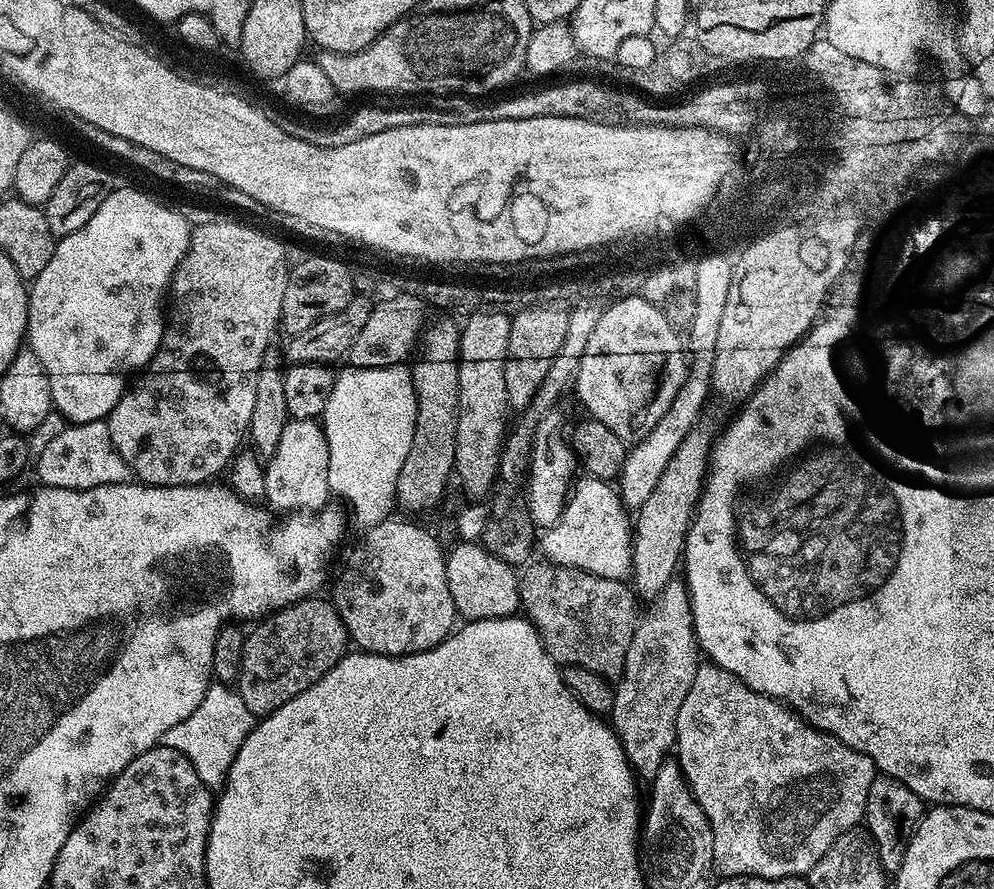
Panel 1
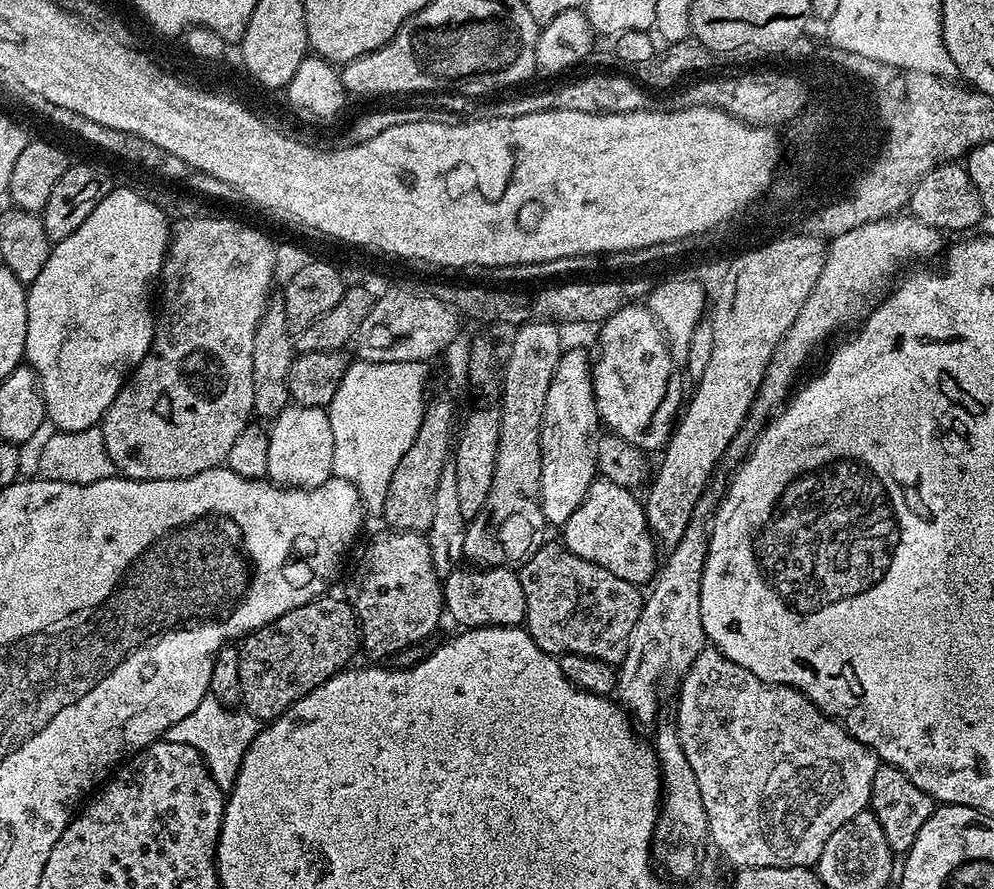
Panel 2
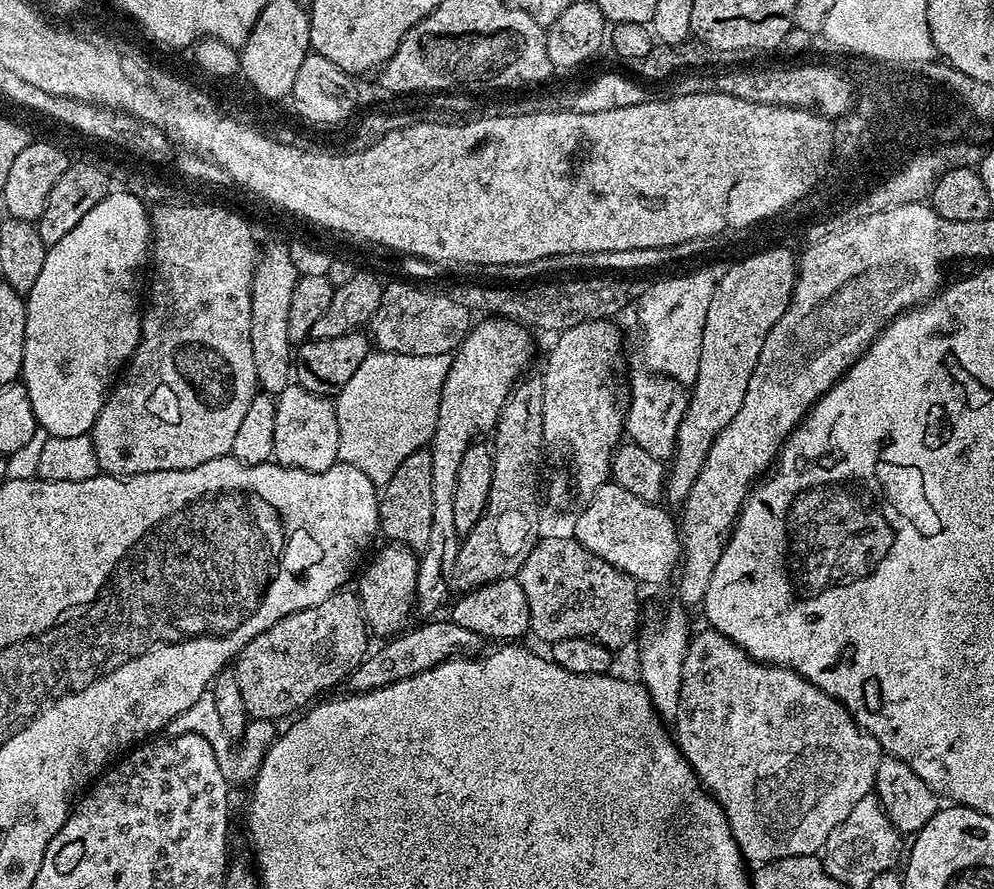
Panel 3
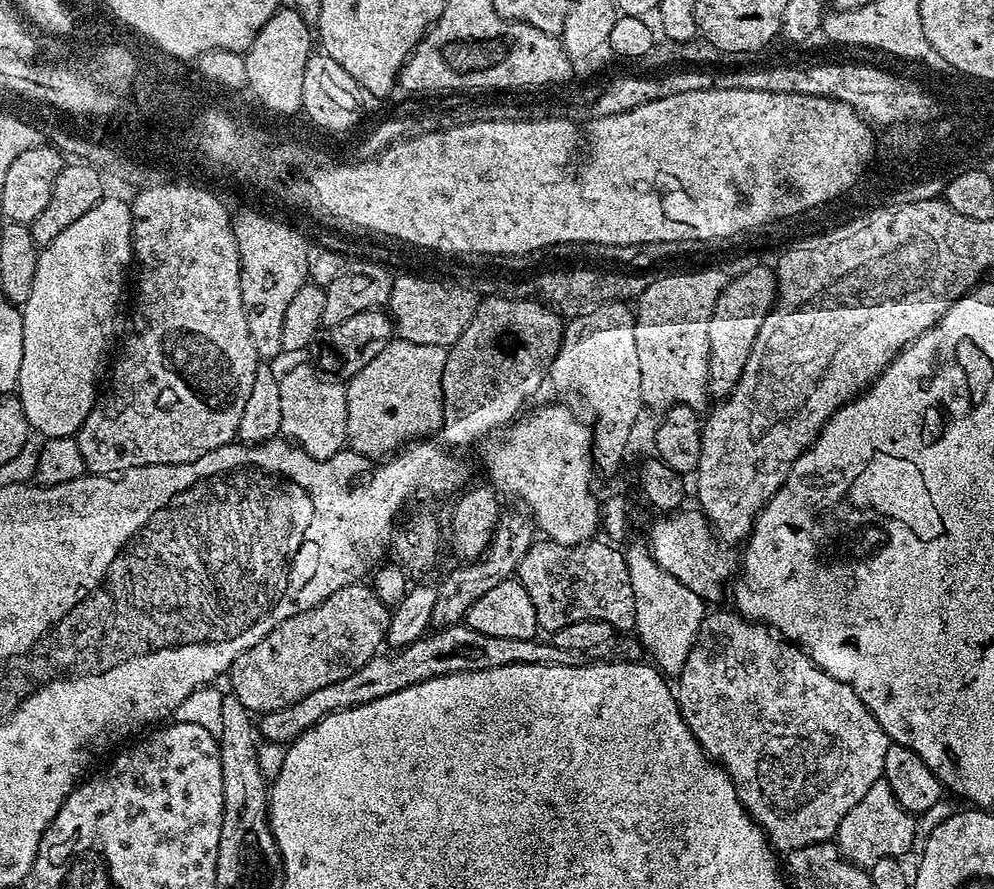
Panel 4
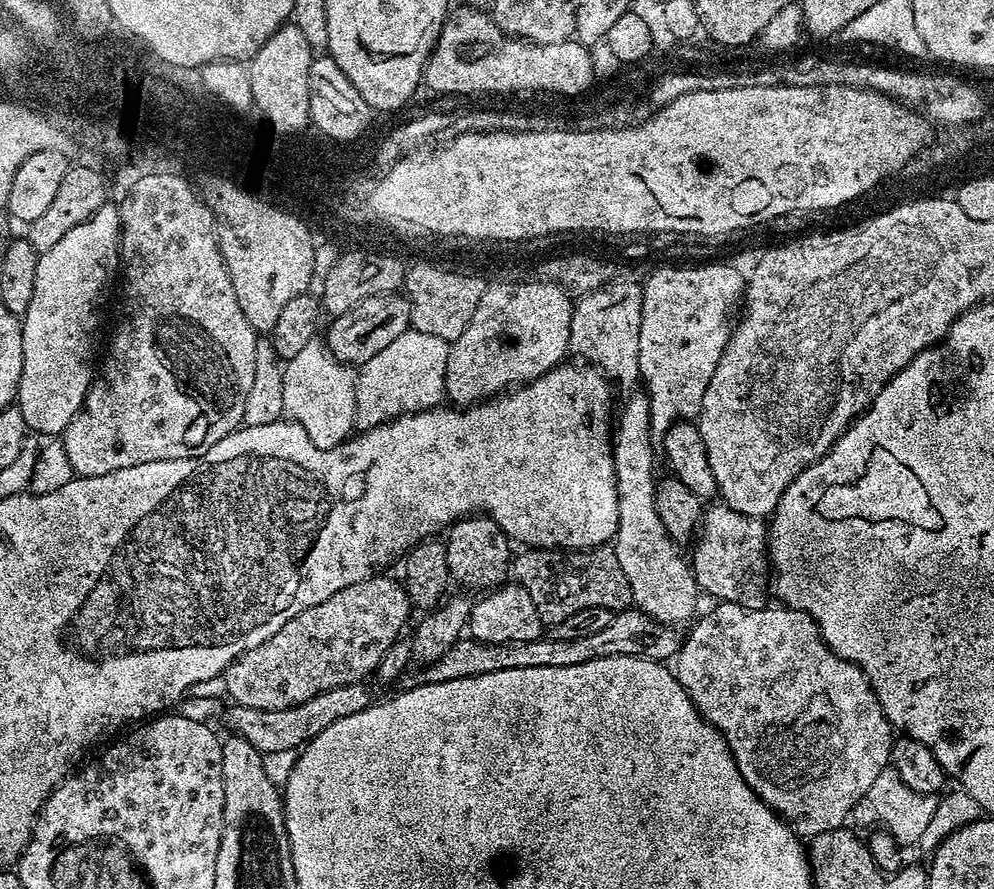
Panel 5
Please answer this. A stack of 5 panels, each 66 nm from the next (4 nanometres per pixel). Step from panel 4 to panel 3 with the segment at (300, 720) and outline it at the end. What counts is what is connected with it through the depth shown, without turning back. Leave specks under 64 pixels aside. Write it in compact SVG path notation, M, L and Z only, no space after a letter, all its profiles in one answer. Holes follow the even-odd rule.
M432 618L420 622L417 628L409 627L399 634L385 639L380 649L369 651L363 662L350 673L346 681L353 693L369 692L394 682L402 682L406 678L414 678L414 674L422 674L434 666L447 660L457 658L475 658L485 651L484 637L474 634L474 630L466 630L466 626L458 626L451 618Z

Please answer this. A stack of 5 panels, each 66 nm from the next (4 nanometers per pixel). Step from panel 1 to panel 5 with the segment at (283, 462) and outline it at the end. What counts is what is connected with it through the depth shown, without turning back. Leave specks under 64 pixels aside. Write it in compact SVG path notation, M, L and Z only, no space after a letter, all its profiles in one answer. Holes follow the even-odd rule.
M316 337L285 363L282 376L284 414L302 426L319 449L332 449L346 441L356 428L357 373L337 360L325 341Z

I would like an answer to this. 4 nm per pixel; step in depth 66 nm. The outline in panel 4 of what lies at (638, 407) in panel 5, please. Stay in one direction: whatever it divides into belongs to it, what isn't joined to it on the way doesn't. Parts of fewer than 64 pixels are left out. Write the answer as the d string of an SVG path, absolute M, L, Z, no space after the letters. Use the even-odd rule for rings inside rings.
M643 543L625 547L624 562L634 595L635 635L639 645L652 656L651 661L668 676L679 675L686 655L706 615L706 602L689 587L682 586L666 570L657 565L651 551Z

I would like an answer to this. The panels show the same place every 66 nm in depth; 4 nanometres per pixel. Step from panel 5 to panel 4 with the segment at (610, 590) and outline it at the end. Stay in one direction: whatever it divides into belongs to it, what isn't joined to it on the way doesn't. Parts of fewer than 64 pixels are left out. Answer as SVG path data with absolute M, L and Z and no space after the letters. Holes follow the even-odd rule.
M536 538L530 550L522 554L514 576L526 594L530 594L536 623L543 631L545 628L545 633L551 634L562 626L570 626L570 622L582 620L601 620L613 630L635 629L634 595L624 553L608 544L603 544L600 538L585 540L583 544L559 544Z

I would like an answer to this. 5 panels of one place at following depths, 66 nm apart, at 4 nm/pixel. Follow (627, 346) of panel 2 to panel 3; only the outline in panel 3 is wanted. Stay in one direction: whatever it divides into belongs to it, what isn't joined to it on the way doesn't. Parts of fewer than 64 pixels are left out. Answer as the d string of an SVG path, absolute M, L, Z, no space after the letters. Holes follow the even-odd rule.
M643 371L632 376L632 397L628 404L626 400L626 436L631 443L642 446L646 454L654 454L654 458L668 462L676 453L676 439L688 409L689 393L685 385L677 384L669 376Z

